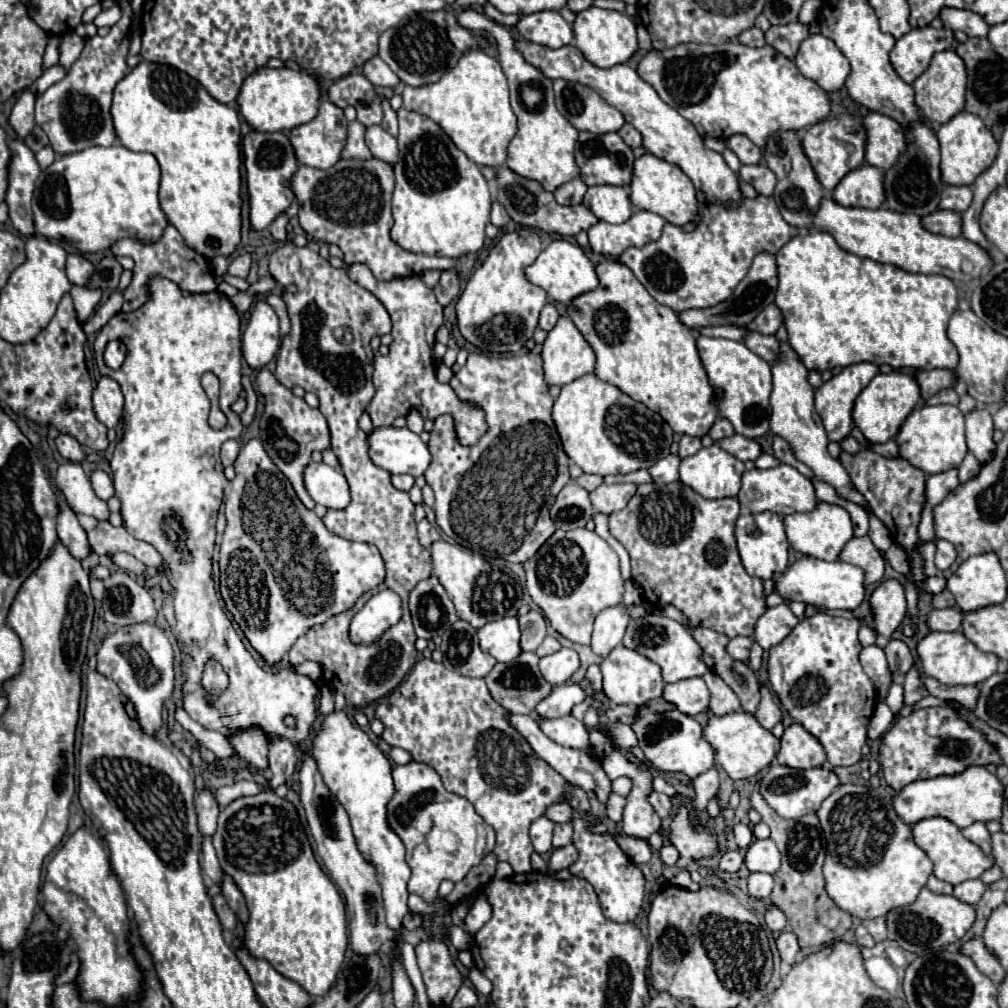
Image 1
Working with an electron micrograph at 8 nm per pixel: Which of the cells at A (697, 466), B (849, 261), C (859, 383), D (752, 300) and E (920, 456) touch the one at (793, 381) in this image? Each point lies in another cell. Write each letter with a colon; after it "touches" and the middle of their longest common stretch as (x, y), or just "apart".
A: apart
B: touches (798, 356)
C: touches (819, 416)
D: apart
E: apart

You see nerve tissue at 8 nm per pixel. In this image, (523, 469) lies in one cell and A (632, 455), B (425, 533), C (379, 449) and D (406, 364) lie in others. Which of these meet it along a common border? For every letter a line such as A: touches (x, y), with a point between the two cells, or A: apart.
A: touches (555, 424)
B: touches (438, 528)
C: touches (431, 458)
D: touches (456, 395)

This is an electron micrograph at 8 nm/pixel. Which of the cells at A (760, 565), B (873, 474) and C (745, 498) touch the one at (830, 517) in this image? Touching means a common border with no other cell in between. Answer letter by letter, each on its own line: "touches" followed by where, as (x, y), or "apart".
A: touches (784, 531)
B: apart
C: touches (802, 512)

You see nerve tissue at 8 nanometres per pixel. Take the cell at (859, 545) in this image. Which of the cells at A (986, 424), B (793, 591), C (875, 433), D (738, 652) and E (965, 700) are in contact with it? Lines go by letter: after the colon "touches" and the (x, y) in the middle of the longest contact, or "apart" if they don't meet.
A: apart
B: touches (856, 566)
C: apart
D: apart
E: apart

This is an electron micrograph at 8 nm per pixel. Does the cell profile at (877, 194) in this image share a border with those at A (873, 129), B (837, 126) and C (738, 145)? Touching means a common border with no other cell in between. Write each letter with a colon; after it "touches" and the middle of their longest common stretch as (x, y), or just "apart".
A: touches (874, 166)
B: touches (846, 174)
C: apart

